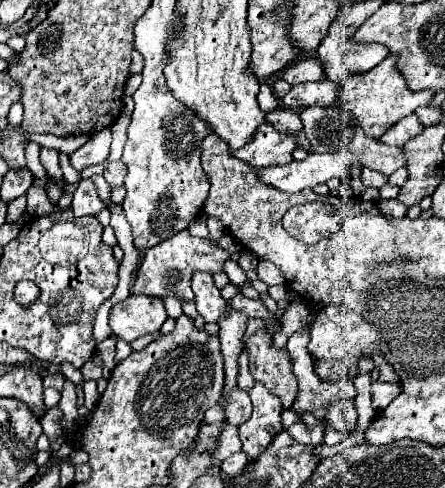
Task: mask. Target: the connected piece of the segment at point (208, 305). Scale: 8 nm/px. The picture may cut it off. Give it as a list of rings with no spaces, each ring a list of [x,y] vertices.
[[[195,273],[191,287],[195,293],[195,305],[199,315],[203,315],[207,323],[217,323],[227,313],[227,301],[215,287],[213,277],[209,273]]]

